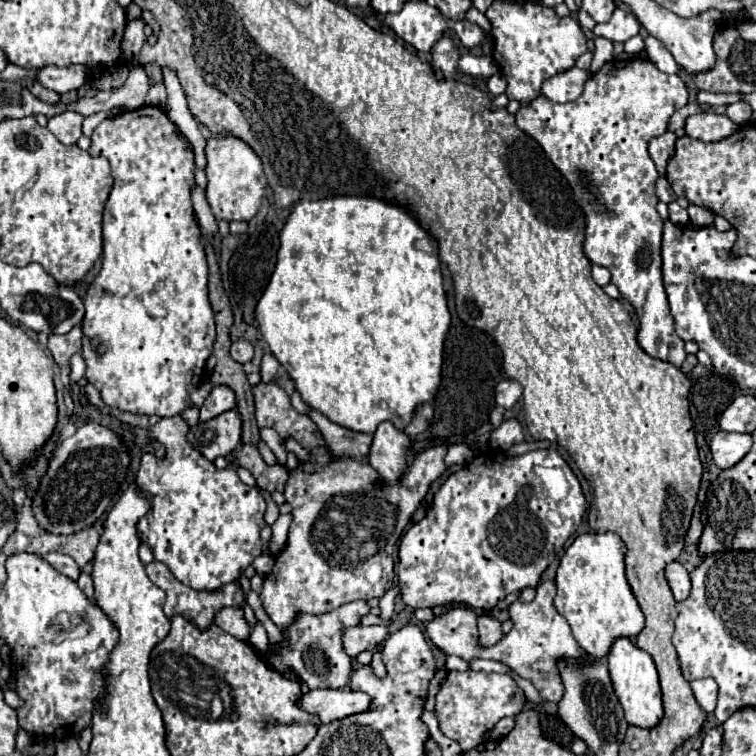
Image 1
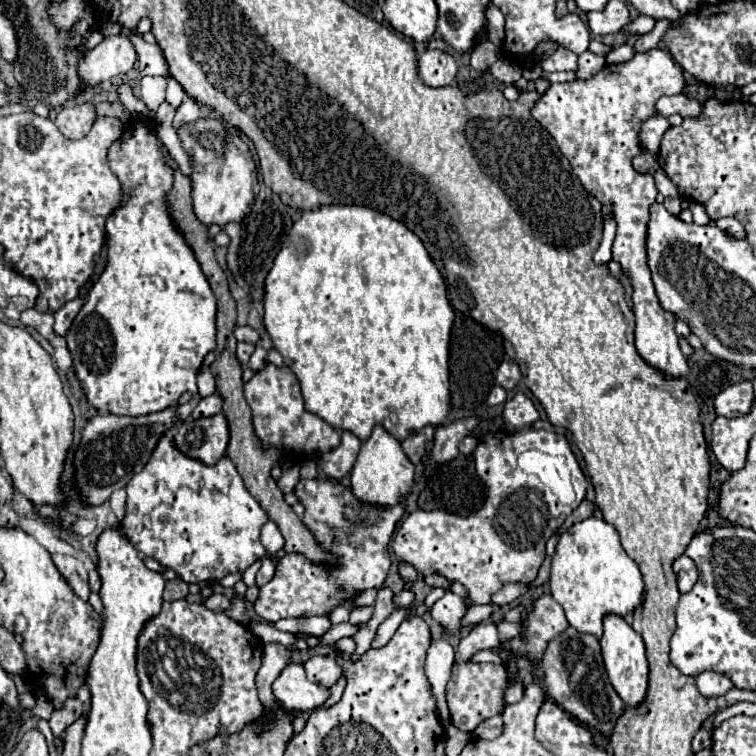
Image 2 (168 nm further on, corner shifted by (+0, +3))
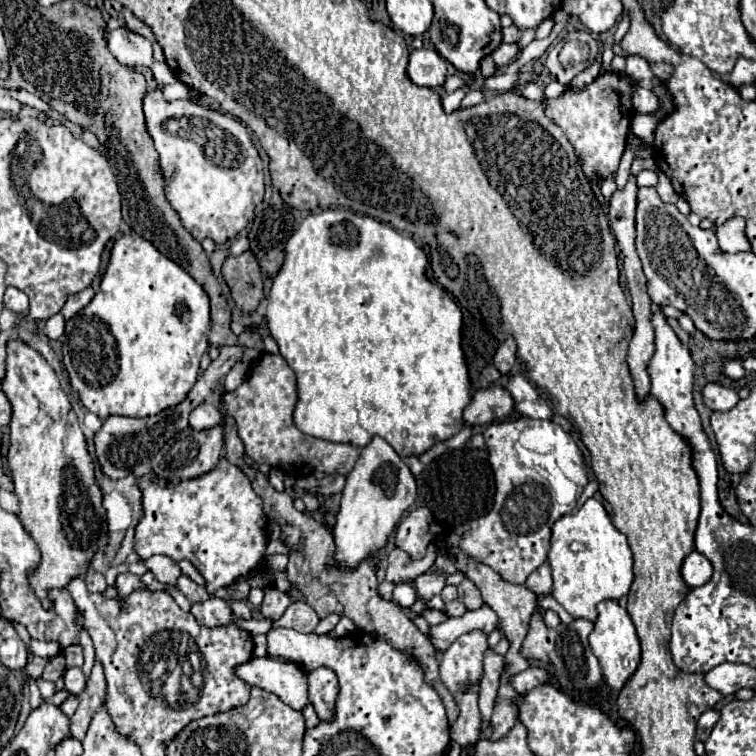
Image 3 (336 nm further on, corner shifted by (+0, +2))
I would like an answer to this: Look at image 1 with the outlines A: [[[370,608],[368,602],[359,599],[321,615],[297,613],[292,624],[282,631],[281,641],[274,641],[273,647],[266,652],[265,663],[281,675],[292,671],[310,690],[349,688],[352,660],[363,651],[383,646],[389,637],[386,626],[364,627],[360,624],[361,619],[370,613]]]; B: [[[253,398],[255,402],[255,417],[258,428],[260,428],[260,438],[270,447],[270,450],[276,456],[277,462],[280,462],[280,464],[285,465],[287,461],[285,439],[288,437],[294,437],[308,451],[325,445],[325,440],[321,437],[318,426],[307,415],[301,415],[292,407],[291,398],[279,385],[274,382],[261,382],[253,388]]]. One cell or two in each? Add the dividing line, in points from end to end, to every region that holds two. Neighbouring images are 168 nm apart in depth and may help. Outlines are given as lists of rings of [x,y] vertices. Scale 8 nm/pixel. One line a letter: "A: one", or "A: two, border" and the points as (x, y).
A: two, border (360, 625), (346, 629), (342, 635), (343, 650), (351, 660)
B: two, border (260, 429), (262, 427), (272, 427), (284, 440)

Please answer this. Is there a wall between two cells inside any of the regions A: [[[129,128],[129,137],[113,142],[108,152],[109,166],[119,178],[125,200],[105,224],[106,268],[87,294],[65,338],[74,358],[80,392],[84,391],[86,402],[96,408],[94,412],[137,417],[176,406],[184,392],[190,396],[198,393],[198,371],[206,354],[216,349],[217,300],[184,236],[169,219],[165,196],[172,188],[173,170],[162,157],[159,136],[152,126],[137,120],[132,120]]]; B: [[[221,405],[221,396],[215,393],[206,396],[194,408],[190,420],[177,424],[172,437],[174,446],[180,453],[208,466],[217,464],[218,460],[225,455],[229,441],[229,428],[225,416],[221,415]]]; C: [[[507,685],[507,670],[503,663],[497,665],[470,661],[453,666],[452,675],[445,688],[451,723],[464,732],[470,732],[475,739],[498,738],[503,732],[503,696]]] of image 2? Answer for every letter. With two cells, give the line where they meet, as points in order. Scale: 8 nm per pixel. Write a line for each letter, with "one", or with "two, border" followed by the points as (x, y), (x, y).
A: one
B: two, border (220, 414), (215, 413), (208, 417), (191, 418)
C: two, border (501, 715), (497, 714), (488, 717), (470, 732)

